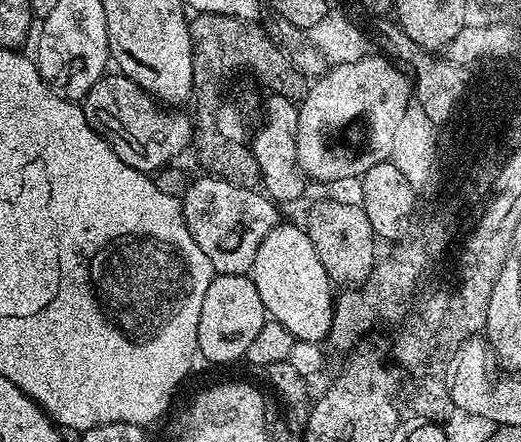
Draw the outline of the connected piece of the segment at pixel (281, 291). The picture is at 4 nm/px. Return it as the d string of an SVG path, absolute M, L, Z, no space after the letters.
M281 222L277 224L274 230L270 230L270 234L266 234L266 238L257 250L257 256L254 258L250 271L250 278L262 298L265 313L271 319L282 322L282 326L286 326L286 330L290 330L290 334L295 336L297 341L324 342L329 339L331 330L334 284L328 279L326 266L322 266L322 262L314 250L313 237L303 227L300 226L300 228L296 224Z

